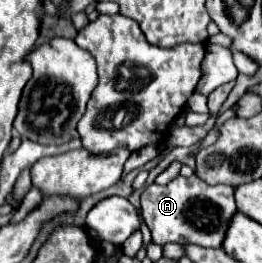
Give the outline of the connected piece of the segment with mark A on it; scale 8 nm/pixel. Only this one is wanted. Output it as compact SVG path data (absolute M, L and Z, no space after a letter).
M196 175L176 177L168 185L148 185L142 193L140 213L152 231L152 241L158 245L192 243L200 247L222 247L226 227L236 213L234 189L230 185L208 185Z

